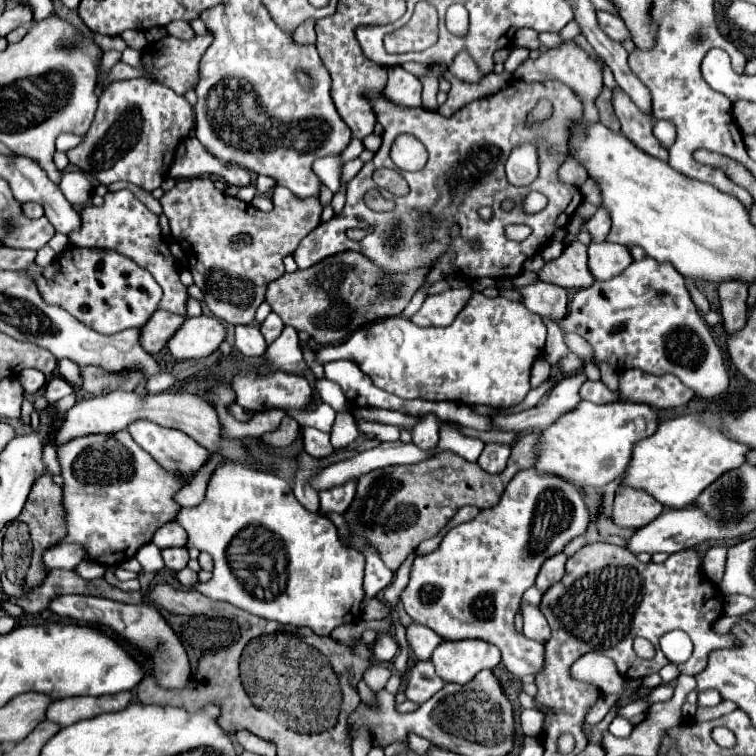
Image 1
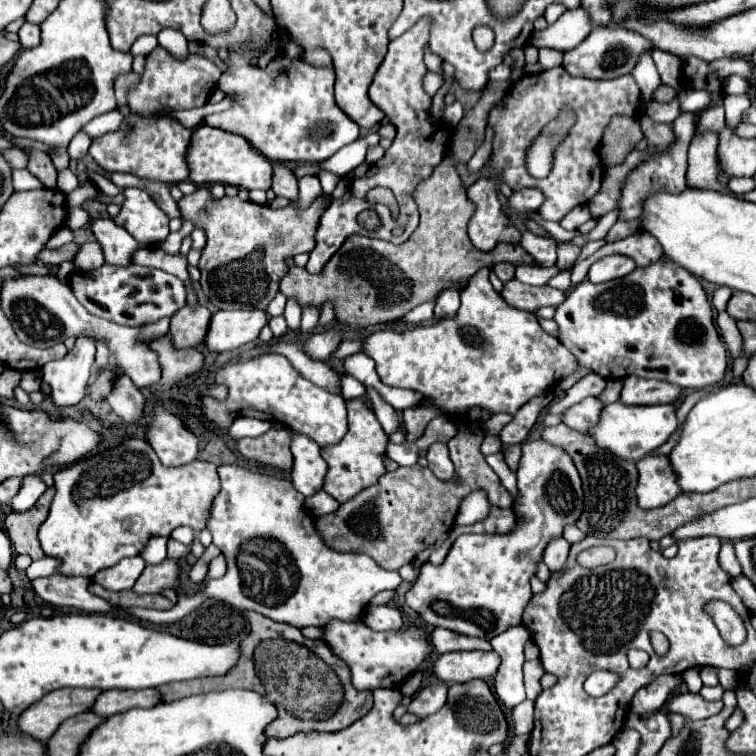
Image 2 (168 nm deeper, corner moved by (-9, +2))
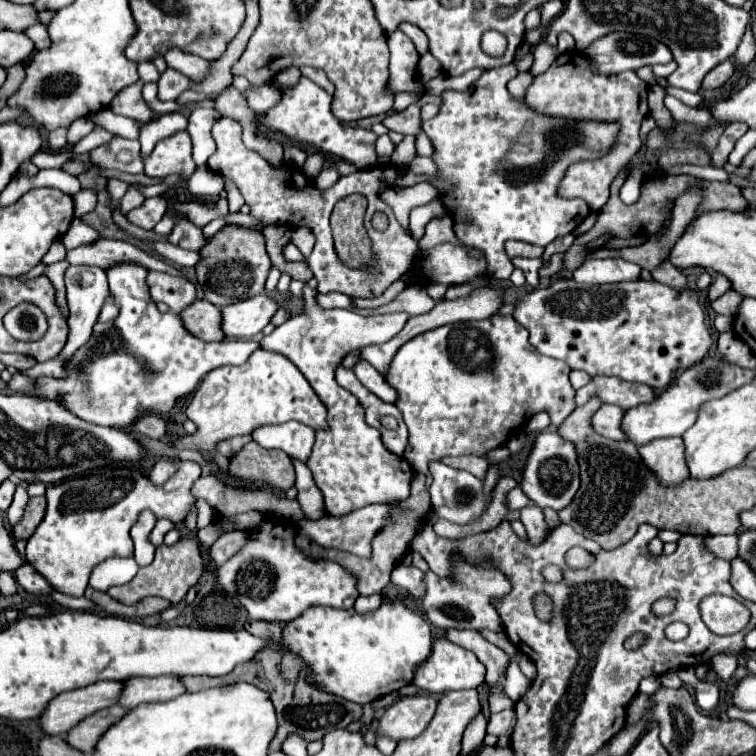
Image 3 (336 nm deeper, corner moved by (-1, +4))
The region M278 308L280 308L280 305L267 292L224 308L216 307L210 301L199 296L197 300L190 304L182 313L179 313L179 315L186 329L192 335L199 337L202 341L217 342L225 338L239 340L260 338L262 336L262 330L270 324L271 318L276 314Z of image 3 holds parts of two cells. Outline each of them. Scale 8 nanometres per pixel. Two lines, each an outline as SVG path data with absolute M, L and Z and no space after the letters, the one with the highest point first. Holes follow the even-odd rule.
M267 294L221 308L222 331L225 338L258 339L280 305Z
M199 296L186 310L179 313L186 329L202 341L217 342L225 339L222 331L221 307Z

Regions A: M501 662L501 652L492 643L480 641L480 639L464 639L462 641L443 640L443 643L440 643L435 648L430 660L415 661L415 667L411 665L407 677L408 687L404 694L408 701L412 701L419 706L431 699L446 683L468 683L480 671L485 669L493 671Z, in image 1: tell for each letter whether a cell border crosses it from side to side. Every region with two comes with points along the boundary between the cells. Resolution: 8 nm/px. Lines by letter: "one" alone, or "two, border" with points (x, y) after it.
A: two, border (430, 659), (434, 671), (445, 683)

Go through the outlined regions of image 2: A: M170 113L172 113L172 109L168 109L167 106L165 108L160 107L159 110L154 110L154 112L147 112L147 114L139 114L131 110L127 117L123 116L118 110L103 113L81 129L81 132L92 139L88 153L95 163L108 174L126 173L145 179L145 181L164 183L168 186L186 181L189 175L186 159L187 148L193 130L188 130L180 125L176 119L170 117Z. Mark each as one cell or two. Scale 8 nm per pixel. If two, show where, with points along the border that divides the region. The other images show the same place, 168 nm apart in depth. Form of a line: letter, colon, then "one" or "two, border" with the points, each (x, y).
A: two, border (124, 116), (116, 130), (106, 132), (92, 140)

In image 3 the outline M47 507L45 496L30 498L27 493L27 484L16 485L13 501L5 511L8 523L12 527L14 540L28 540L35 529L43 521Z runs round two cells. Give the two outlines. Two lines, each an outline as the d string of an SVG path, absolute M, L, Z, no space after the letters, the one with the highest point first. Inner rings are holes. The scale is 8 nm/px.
M27 484L16 485L13 501L11 502L10 508L5 511L8 523L10 523L12 528L15 525L19 525L30 499L27 493Z
M35 496L29 500L28 506L23 513L22 520L19 525L12 528L12 536L14 540L28 540L33 535L35 529L43 521L47 507L47 499L45 496Z

